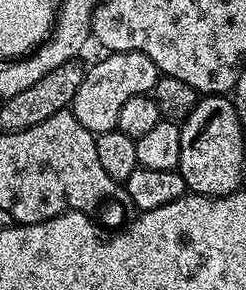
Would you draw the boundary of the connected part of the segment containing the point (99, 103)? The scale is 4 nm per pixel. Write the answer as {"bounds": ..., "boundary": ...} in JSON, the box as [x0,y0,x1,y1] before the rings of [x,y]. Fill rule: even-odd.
{"bounds":[70,51,160,135],"boundary":[[[116,51],[102,56],[100,63],[86,68],[81,85],[71,102],[70,111],[75,114],[77,121],[85,125],[94,135],[100,135],[106,131],[114,131],[117,128],[117,116],[121,114],[121,105],[129,101],[134,95],[145,95],[154,92],[160,71],[145,53],[136,51]]]}

